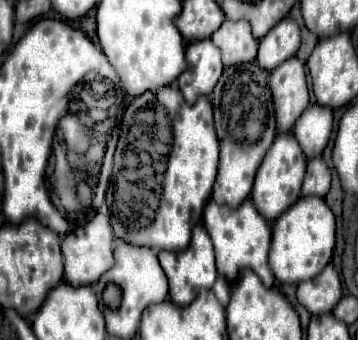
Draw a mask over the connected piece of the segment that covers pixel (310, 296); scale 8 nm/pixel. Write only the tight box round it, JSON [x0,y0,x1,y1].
[297,263,341,315]

